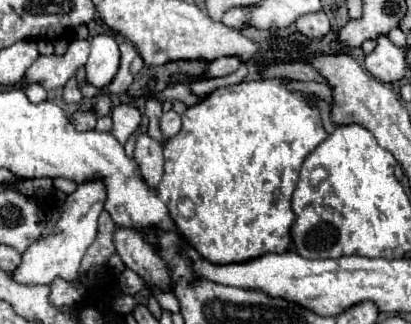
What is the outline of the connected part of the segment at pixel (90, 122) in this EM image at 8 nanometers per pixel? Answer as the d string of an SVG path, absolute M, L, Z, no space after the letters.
M76 111L72 117L70 117L72 125L78 129L78 131L90 131L94 129L96 125L96 117L90 113L90 111Z

